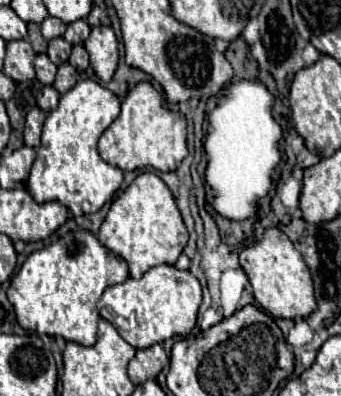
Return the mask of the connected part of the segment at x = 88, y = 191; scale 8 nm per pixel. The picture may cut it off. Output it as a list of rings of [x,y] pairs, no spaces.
[[[93,80],[77,82],[67,94],[59,98],[57,110],[49,112],[41,146],[31,168],[27,182],[29,194],[35,202],[61,202],[73,216],[95,214],[107,204],[123,182],[123,172],[111,164],[105,164],[97,152],[97,140],[119,116],[117,96]]]

